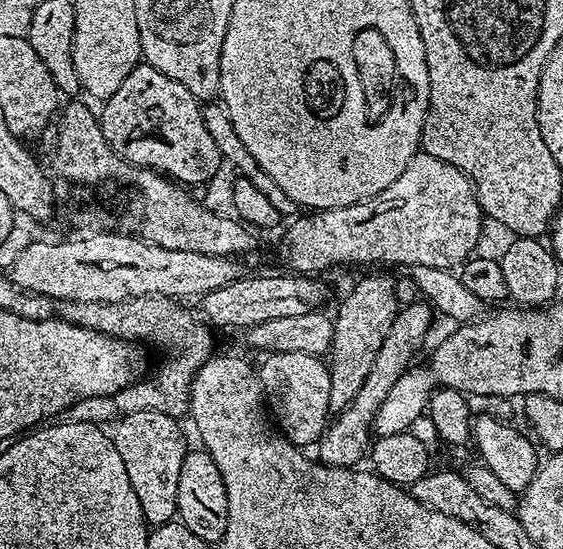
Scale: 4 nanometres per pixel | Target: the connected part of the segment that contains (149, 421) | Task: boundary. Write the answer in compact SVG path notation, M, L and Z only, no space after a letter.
M132 411L114 422L113 440L125 463L129 483L141 503L141 515L148 526L164 525L177 517L177 482L181 479L181 463L189 452L178 420L157 411Z

